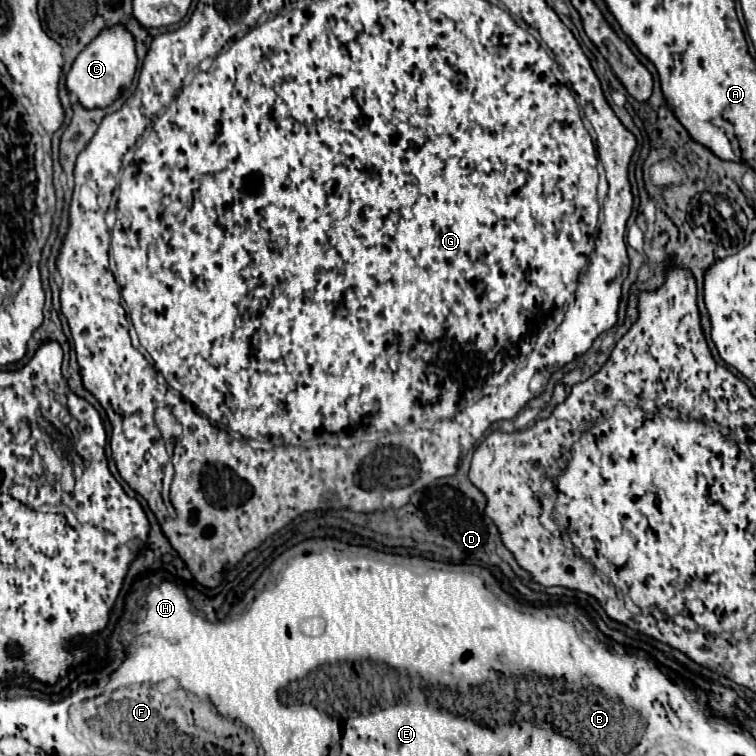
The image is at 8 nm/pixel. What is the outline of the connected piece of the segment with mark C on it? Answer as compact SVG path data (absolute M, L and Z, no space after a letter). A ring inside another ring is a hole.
M113 24L103 28L95 40L91 40L75 58L69 74L67 88L79 98L85 108L105 108L119 98L119 94L131 86L137 70L135 36L125 24Z

